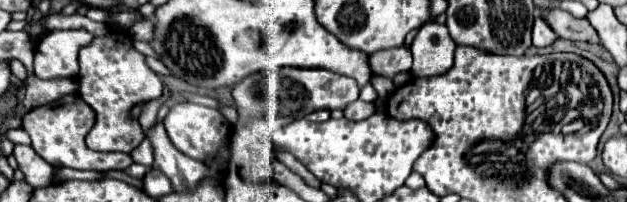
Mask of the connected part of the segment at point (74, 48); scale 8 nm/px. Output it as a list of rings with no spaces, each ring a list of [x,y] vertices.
[[[51,30],[35,50],[35,76],[43,80],[77,76],[78,53],[92,40],[93,35],[85,30]]]

